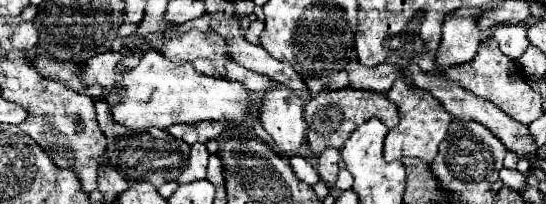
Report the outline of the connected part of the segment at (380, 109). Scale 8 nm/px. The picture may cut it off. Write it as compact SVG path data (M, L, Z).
M352 87L340 91L320 91L306 103L304 109L304 119L308 123L306 141L310 151L316 155L320 153L320 149L326 147L342 147L350 133L372 117L378 117L388 129L392 129L398 123L398 107L388 99L386 93L378 91L356 91Z

